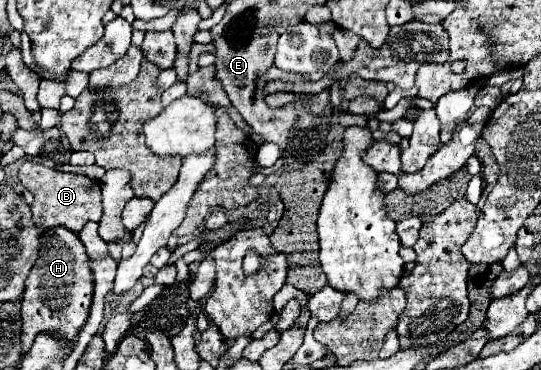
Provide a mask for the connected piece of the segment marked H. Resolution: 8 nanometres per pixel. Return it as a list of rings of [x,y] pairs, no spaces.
[[[66,227],[44,231],[40,237],[38,259],[26,279],[26,289],[22,295],[22,353],[30,349],[34,337],[42,331],[54,331],[72,341],[88,319],[92,291],[94,275],[90,271],[88,255],[78,235],[74,235],[74,231],[66,231]]]

